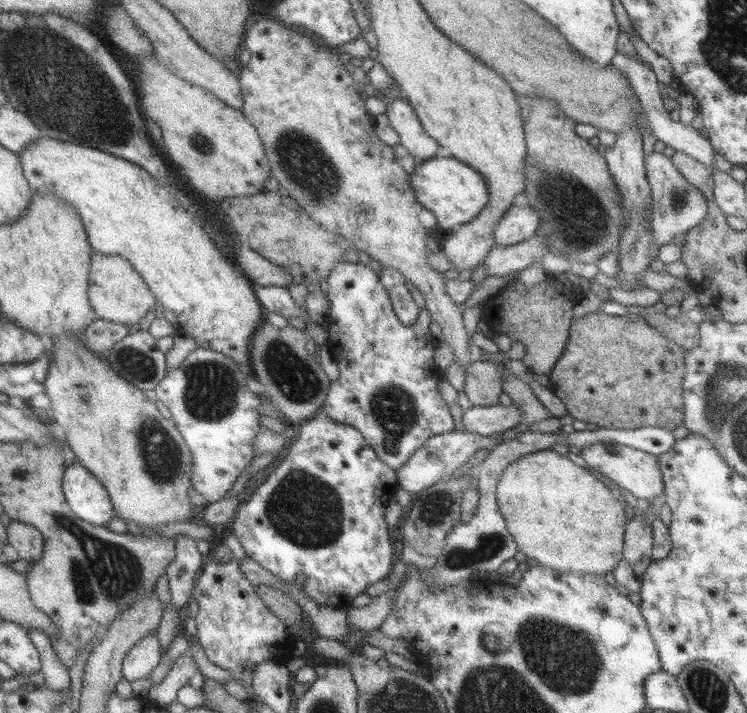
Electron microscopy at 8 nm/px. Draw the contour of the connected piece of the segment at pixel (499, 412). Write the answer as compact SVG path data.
M517 405L492 407L473 406L462 417L464 431L482 436L504 433L522 423L522 412Z

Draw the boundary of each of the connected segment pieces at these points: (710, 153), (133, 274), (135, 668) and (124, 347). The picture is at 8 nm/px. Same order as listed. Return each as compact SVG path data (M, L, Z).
M617 52L613 56L611 63L626 75L626 78L629 80L629 85L635 90L635 93L640 99L644 114L658 141L663 142L666 146L669 146L678 152L684 152L684 154L688 154L688 156L698 159L698 162L705 164L710 170L716 167L713 159L715 155L714 148L712 147L712 144L710 144L708 138L704 138L704 136L700 135L698 129L694 129L690 125L686 126L680 121L675 122L672 120L669 111L664 107L664 100L661 97L661 86L652 69L642 63L642 61L636 60L636 58L620 52Z
M99 252L91 255L87 295L96 318L130 326L139 323L148 312L156 308L154 293L149 289L146 281L130 261L120 255L106 256Z
M157 631L138 641L126 654L122 663L123 677L128 681L149 678L152 671L160 664L164 654L160 650Z
M138 331L127 334L123 340L116 342L112 350L105 356L112 371L128 383L146 392L155 390L156 386L166 377L166 355L159 350L158 341L152 337L150 331Z

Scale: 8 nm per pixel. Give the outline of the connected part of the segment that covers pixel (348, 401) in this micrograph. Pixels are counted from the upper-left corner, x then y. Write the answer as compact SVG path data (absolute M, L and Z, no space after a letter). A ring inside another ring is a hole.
M338 262L327 278L330 304L328 319L329 349L340 369L338 380L331 382L327 400L320 412L342 424L359 430L378 458L398 470L433 436L454 431L449 404L444 401L438 381L443 372L434 363L434 352L441 339L430 333L430 322L406 325L396 316L384 283L369 264Z

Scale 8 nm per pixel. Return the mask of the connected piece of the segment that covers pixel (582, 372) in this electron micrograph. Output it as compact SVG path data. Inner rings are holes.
M595 312L573 317L566 351L556 362L549 378L554 395L562 400L574 419L607 429L656 426L673 431L684 424L684 354L684 347L674 344L640 315L613 316Z

